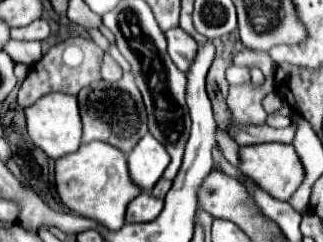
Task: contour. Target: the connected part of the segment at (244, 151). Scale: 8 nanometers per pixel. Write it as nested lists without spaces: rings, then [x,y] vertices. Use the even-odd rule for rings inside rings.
[[[256,144],[242,146],[238,150],[240,170],[250,176],[262,190],[266,190],[276,200],[288,200],[304,180],[304,168],[292,144]]]

